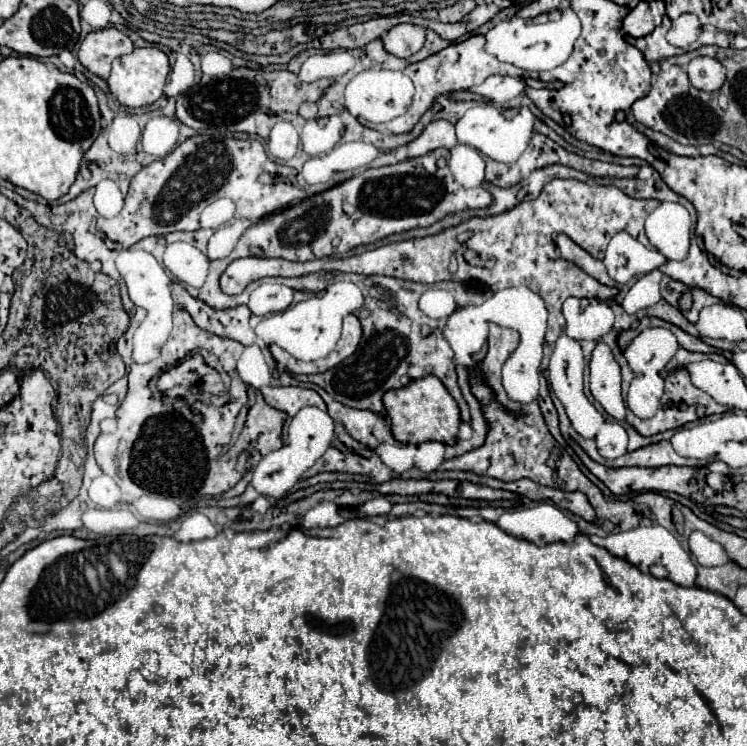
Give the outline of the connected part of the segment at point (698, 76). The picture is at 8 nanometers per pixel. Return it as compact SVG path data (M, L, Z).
M695 57L689 65L687 65L687 73L691 83L707 93L719 91L723 81L725 81L725 69L723 65L713 59L713 57Z

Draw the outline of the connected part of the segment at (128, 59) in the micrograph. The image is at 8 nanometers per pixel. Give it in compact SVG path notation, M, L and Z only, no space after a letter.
M135 47L129 55L117 57L113 61L113 71L107 79L107 85L113 93L113 97L131 109L137 107L145 107L151 105L153 101L157 101L163 93L163 87L167 83L171 65L169 65L169 57L159 49L159 47Z

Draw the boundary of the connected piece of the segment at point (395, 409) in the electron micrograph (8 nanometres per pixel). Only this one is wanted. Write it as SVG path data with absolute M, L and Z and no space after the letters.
M435 375L415 379L399 389L389 389L383 395L383 405L391 419L393 437L401 443L419 445L423 441L441 441L453 445L457 441L457 429L461 423L459 407L455 399L447 393L445 385Z

